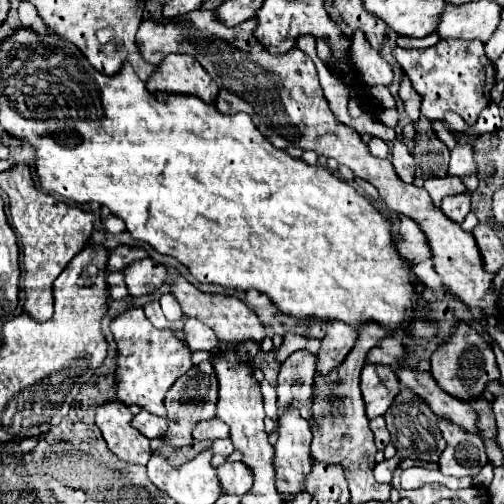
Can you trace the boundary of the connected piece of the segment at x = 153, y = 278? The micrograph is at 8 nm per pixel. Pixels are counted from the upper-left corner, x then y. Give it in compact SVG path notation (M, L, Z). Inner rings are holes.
M143 259L141 263L133 263L133 267L125 267L123 271L129 295L149 295L155 293L163 283L167 283L165 267L155 263L153 259Z

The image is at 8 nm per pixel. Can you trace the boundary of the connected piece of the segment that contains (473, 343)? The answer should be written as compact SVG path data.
M459 321L449 337L431 355L431 375L443 391L459 399L471 399L485 391L485 383L499 379L499 369L495 363L495 353L491 345L465 321Z

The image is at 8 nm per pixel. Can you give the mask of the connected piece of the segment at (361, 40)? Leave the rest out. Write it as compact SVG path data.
M357 31L351 37L351 51L349 51L353 63L357 63L357 69L361 73L361 79L365 85L389 85L393 81L393 71L387 65L387 61L369 45L363 31Z

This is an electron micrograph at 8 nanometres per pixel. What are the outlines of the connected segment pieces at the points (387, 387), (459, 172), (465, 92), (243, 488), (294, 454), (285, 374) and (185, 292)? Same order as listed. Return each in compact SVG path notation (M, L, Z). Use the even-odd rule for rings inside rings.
M369 363L361 373L361 391L367 407L367 417L375 419L379 415L385 415L399 393L397 375L389 365Z
M457 145L455 149L451 149L451 161L449 161L449 171L447 175L459 177L467 191L475 191L477 189L477 169L473 163L473 155L471 155L471 145Z
M445 39L427 49L403 49L395 47L393 55L397 63L409 75L415 91L423 97L421 113L435 121L443 119L445 113L453 111L461 115L469 125L473 125L479 113L489 105L489 91L495 83L495 69L491 65L491 81L487 79L489 59L485 57L481 41L465 41L465 39Z
M223 463L215 469L223 493L227 495L243 495L253 485L251 471L243 463Z
M289 407L279 417L277 427L279 439L275 443L275 465L277 465L277 489L289 501L295 493L303 491L303 477L309 473L309 445L311 431L309 423Z
M299 349L291 353L279 369L277 379L277 403L281 407L285 405L299 405L297 401L303 401L303 405L311 405L311 385L313 385L313 373L317 365L317 355Z
M177 275L175 283L171 283L171 293L175 295L175 299L179 301L183 313L187 319L197 319L197 321L203 321L205 325L209 325L215 335L225 341L225 343L241 343L241 341L247 341L247 339L255 339L255 341L263 341L265 337L265 331L263 331L263 325L259 323L257 315L243 303L239 301L237 297L233 295L221 295L221 293L203 293L199 291L197 287L193 287L183 275Z

